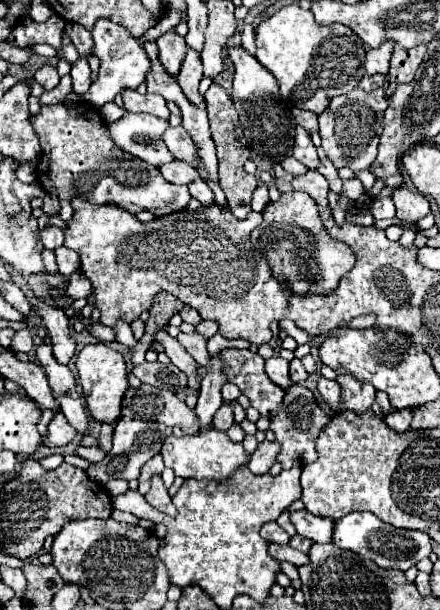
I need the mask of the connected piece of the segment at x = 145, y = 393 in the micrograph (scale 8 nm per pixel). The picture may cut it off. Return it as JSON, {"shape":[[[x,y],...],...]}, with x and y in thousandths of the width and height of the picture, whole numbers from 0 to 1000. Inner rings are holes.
{"shape":[[[320,631],[316,638],[289,634],[275,657],[275,680],[366,690],[380,700],[407,697],[425,713],[452,710],[439,670],[407,657],[393,641],[370,641],[343,631]]]}

